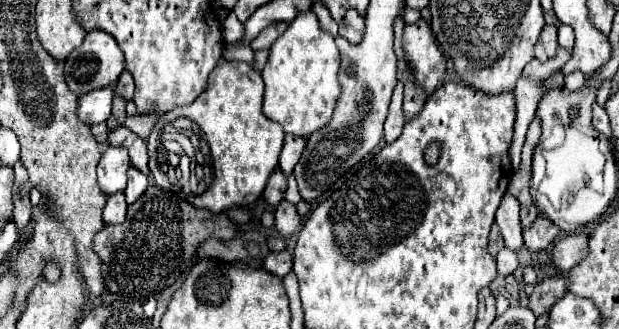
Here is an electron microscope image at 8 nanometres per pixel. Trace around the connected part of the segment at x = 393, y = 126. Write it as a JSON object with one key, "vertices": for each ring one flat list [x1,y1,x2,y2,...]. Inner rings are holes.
{"vertices":[[399,82,395,86,395,92,393,92,389,114,387,114,387,120,385,120,385,144,395,142,399,138,399,134,401,134,403,124,405,124,401,102,403,102,403,82]]}

